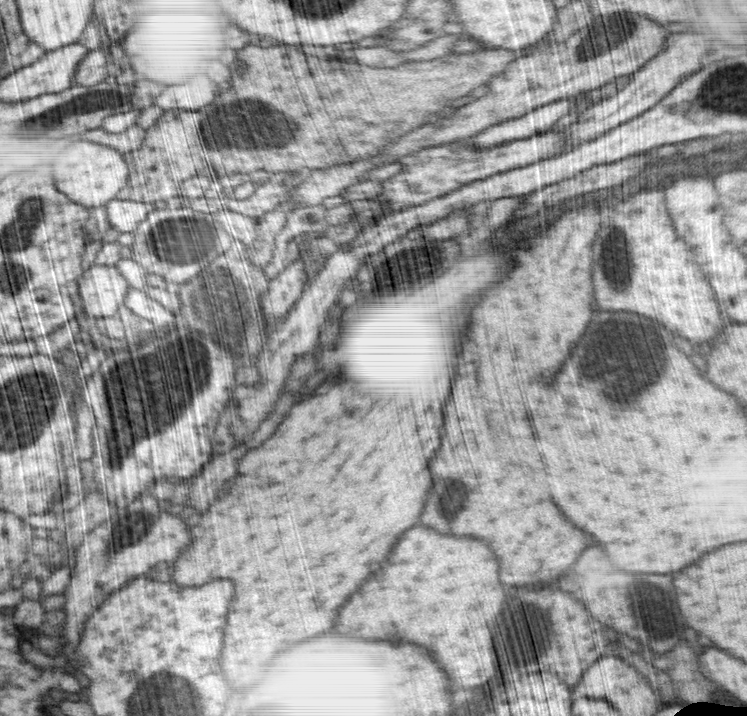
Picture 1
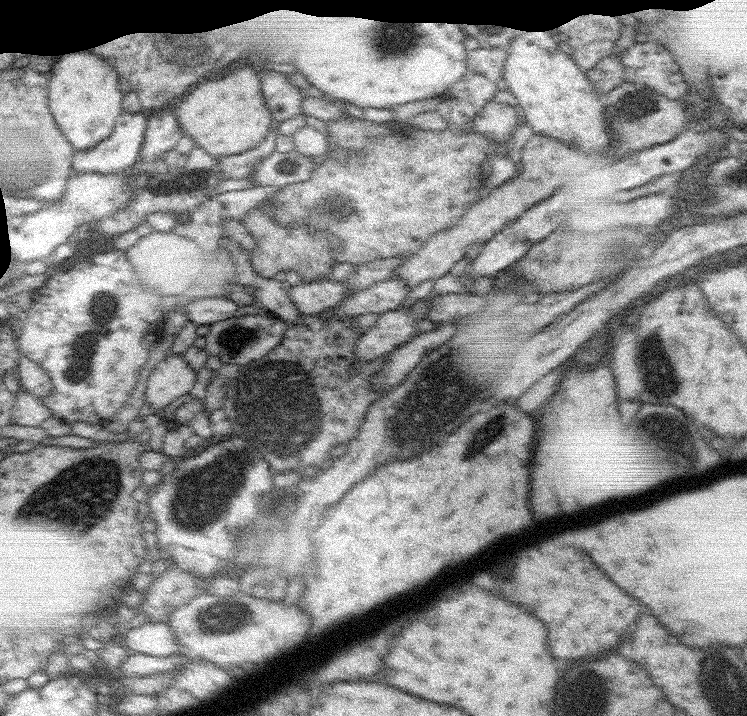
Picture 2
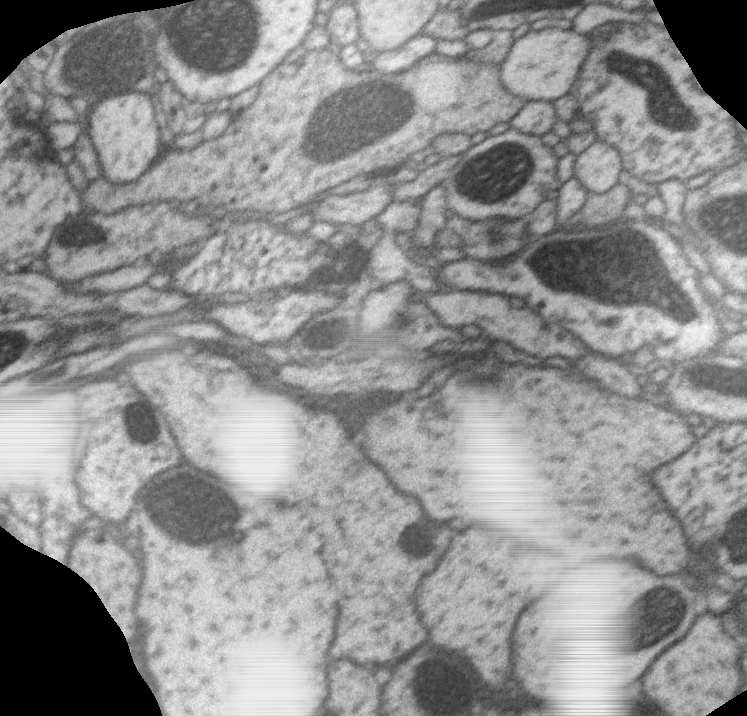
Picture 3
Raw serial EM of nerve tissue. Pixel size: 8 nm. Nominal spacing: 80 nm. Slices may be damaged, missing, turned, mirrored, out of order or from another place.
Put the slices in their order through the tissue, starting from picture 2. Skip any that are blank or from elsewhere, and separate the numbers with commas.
2, 1, 3

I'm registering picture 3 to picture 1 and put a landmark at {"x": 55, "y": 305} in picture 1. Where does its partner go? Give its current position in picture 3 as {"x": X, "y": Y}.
{"x": 644, "y": 157}

